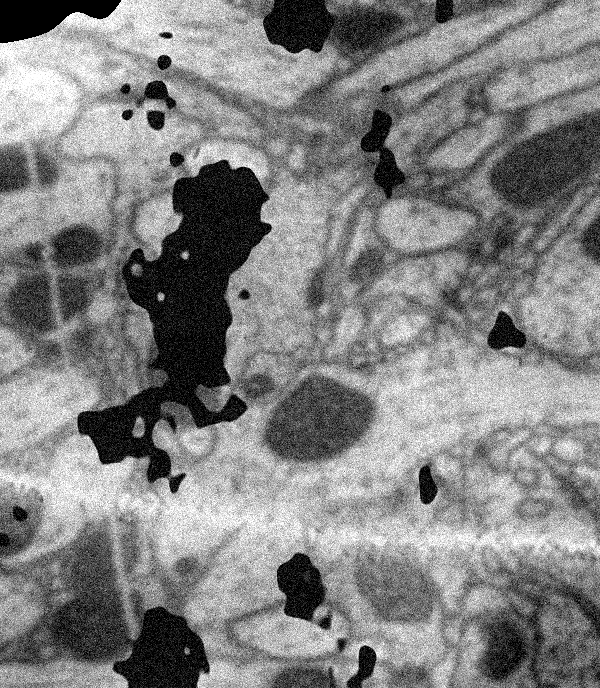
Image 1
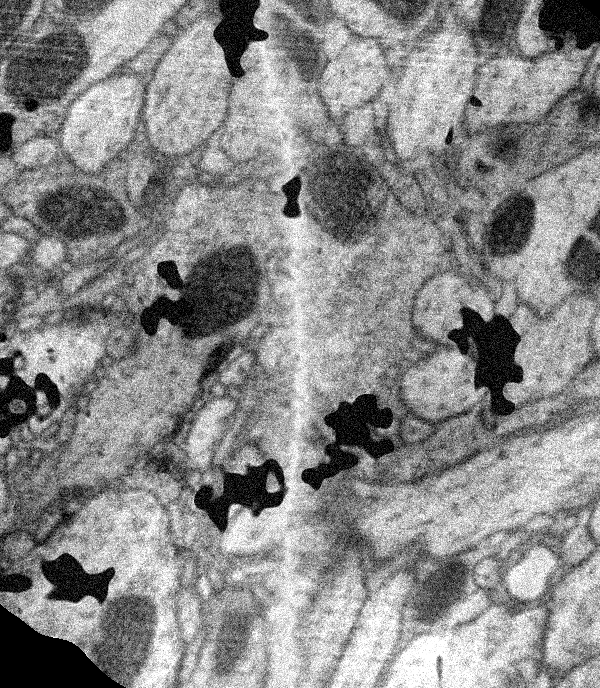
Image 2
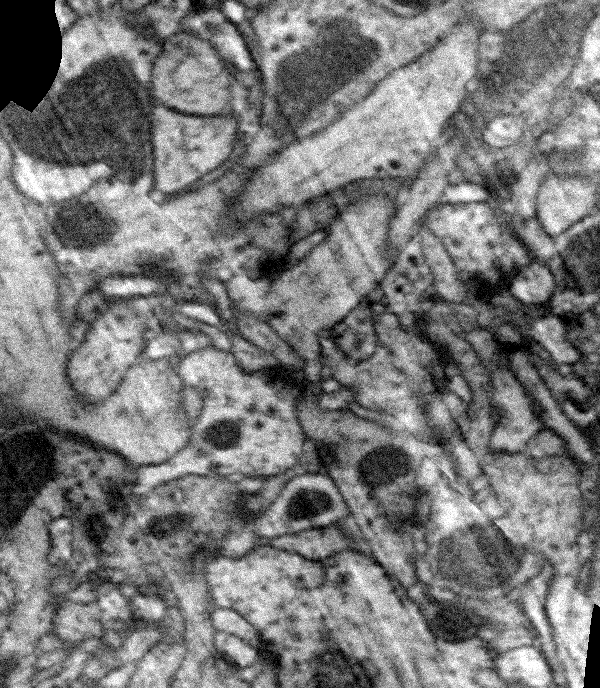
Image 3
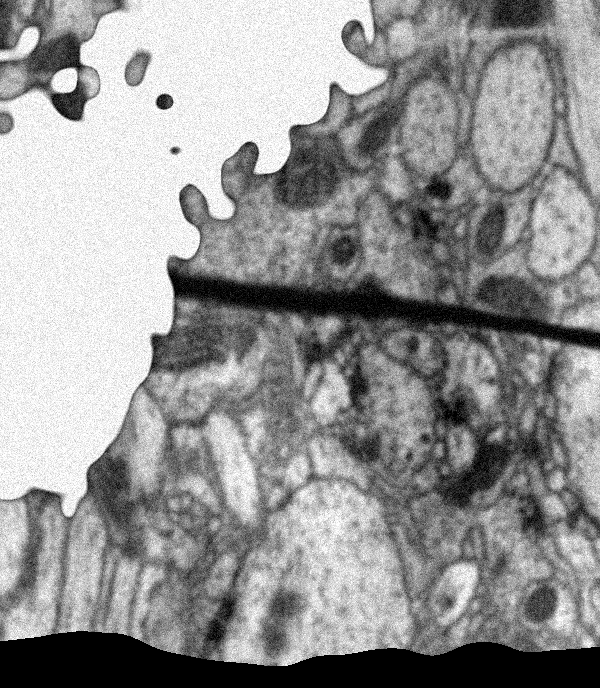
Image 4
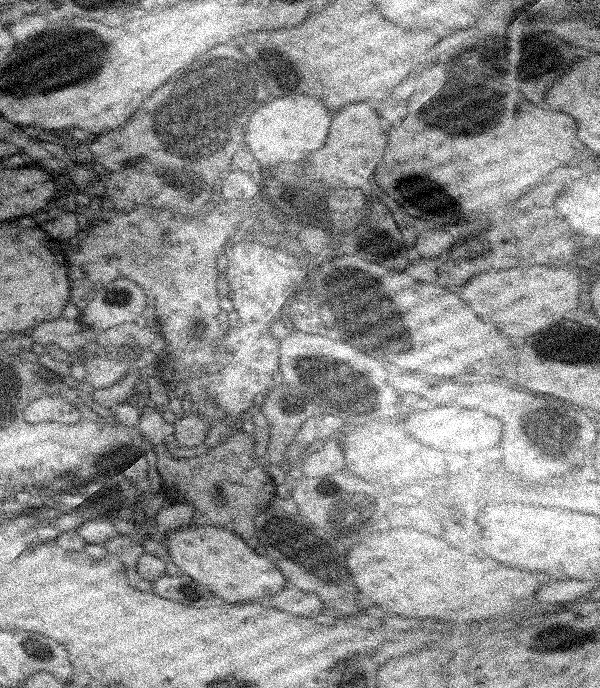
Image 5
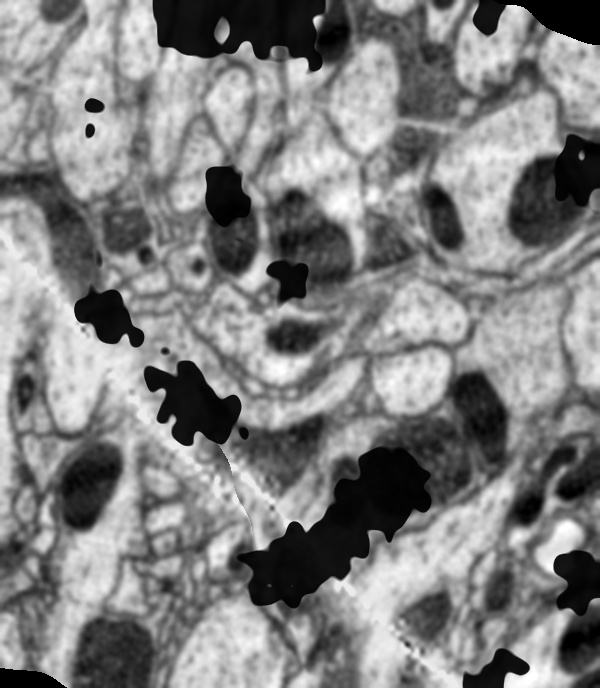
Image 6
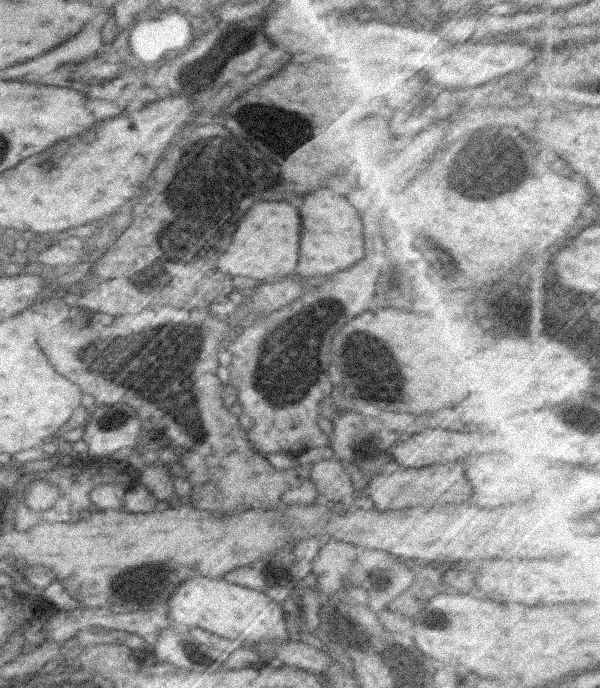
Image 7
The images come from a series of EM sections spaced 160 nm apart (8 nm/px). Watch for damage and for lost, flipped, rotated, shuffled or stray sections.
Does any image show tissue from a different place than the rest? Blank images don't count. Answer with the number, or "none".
3

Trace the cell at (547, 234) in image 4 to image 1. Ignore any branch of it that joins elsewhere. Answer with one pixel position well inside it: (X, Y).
(299, 629)

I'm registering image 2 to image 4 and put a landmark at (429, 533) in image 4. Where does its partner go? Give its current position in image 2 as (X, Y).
(39, 491)

